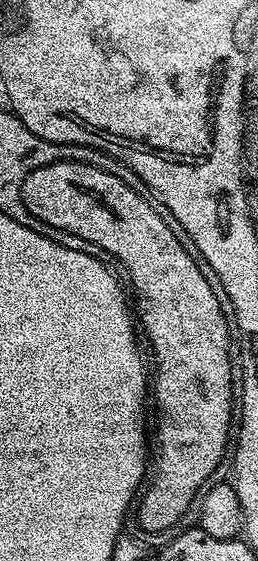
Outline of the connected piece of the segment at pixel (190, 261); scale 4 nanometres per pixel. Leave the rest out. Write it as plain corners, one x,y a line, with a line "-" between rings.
58,160
49,166
41,166
25,178
21,194
32,221
40,220
35,222
48,224
59,232
68,232
84,240
79,241
84,245
92,244
87,246
100,248
95,249
100,253
108,252
116,256
131,275
131,284
139,299
137,320
142,335
144,332
151,338
151,352
155,355
153,404
155,400
159,407
159,433
156,436
154,433
153,440
159,443
159,453
156,456
154,453
149,479
131,503
129,524
142,537
167,533
176,525
181,525
183,518
191,511
191,505
202,500
204,492
211,487
215,471
226,458
229,429
236,424
233,412
231,416
233,366
229,362
229,329
219,296
215,296
215,288
211,288
207,276
203,276
203,267
199,264
203,256
201,250
191,252
191,248
187,248
187,244
175,236
175,228
167,224
167,219
157,214
154,203
142,196
144,193
140,189
130,188
123,177
114,176
95,162
82,164
76,160

